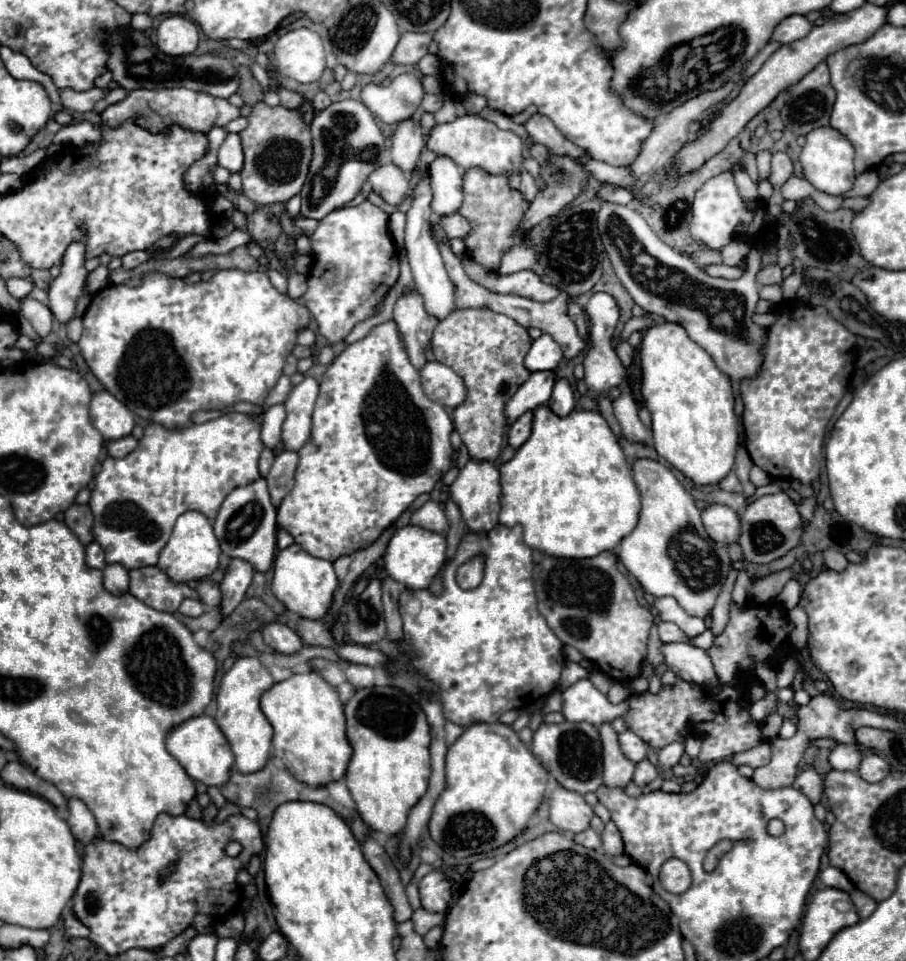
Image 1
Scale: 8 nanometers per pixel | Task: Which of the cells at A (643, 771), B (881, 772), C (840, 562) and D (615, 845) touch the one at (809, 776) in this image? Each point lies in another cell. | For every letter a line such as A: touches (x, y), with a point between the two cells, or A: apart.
A: apart
B: apart
C: apart
D: apart

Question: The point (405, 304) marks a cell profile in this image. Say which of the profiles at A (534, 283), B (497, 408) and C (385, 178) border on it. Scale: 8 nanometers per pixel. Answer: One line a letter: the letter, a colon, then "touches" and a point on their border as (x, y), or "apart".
A: apart
B: touches (432, 333)
C: apart

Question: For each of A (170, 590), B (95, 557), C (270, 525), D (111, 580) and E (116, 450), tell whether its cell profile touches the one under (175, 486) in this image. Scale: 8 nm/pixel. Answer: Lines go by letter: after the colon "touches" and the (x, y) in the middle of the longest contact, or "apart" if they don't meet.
A: touches (142, 566)
B: touches (102, 550)
C: touches (230, 491)
D: touches (119, 564)
E: touches (126, 455)

